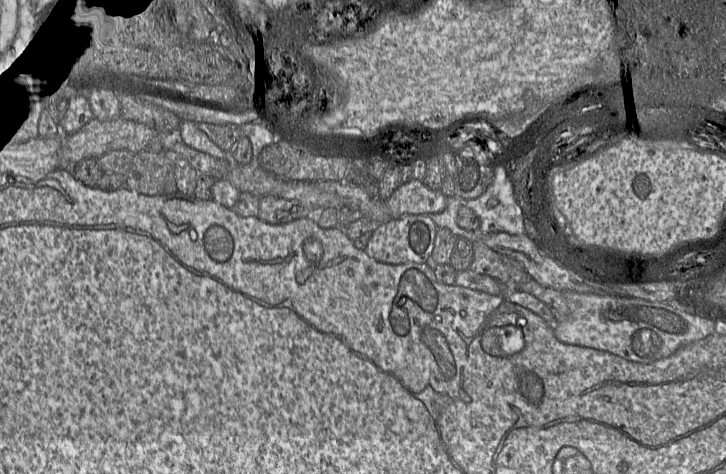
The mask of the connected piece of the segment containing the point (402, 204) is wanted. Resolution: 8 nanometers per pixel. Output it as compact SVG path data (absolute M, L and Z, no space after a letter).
M412 179L399 185L385 201L390 218L404 215L435 214L446 208L447 197L440 190L426 187L422 181Z

